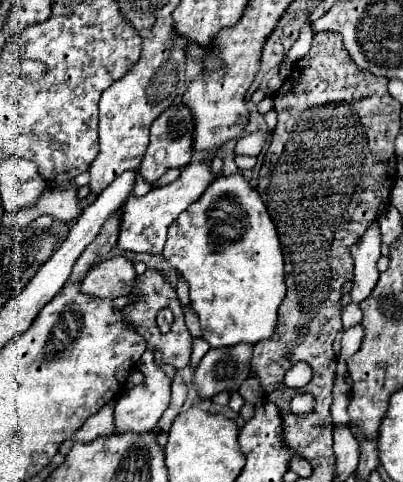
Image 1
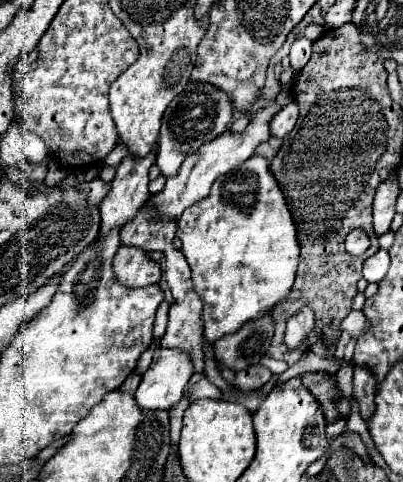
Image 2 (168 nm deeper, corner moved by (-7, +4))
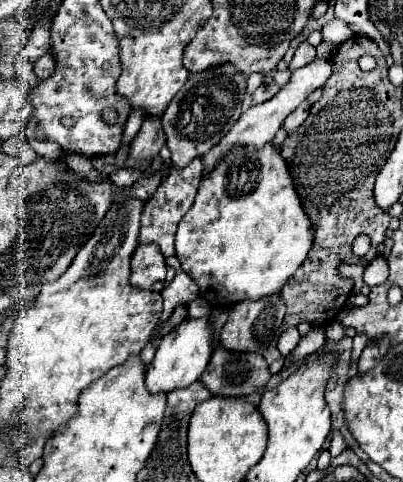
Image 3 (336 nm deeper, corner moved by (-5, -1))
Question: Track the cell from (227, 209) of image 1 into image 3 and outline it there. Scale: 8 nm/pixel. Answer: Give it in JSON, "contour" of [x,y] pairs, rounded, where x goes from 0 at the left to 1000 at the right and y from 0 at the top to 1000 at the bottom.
{"contour":[[[672,299],[653,307],[573,307],[494,382],[469,440],[449,452],[434,494],[439,535],[494,593],[499,614],[529,622],[638,622],[658,610],[697,606],[717,573],[752,548],[777,510],[777,465],[747,427],[712,336]]]}

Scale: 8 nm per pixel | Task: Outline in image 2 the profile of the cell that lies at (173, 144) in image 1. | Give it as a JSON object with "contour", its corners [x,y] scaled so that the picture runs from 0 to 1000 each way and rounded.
{"contour":[[[469,168],[454,193],[444,193],[424,222],[414,222],[404,239],[400,280],[395,280],[395,309],[390,309],[390,334],[385,342],[400,351],[400,363],[424,367],[444,355],[454,330],[469,313],[489,313],[504,297],[543,284],[568,259],[573,259],[573,214],[563,214],[563,197],[543,189],[538,180],[524,180],[519,172],[479,172]]]}

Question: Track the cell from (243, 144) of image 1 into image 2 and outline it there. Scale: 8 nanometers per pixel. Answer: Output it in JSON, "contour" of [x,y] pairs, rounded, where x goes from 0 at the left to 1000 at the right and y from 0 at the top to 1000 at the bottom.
{"contour":[[[717,214],[712,222],[702,222],[667,255],[667,268],[672,268],[672,284],[687,284],[687,288],[702,288],[727,263],[732,263],[732,251],[737,251],[737,239],[742,239],[742,222],[737,214]]]}

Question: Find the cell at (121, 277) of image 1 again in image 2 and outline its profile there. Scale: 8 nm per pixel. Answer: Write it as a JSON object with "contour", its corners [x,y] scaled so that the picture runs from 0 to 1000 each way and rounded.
{"contour":[[[300,508],[280,533],[280,571],[300,591],[340,600],[390,587],[400,579],[400,554],[370,541],[355,517]]]}

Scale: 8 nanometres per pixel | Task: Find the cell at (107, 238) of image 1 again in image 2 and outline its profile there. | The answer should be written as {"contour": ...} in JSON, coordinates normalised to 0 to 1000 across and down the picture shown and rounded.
{"contour":[[[385,313],[355,330],[355,338],[315,338],[310,330],[290,346],[270,400],[246,425],[251,438],[251,488],[270,488],[280,471],[305,471],[335,442],[365,421],[370,405],[370,346],[385,338]]]}

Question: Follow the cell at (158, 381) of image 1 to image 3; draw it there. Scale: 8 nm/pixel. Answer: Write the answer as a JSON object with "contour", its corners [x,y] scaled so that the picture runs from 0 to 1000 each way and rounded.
{"contour":[[[459,660],[444,676],[434,676],[414,697],[404,697],[380,751],[365,763],[360,797],[370,813],[424,813],[434,805],[459,805],[494,788],[504,768],[519,755],[529,734],[529,676],[514,660]]]}

